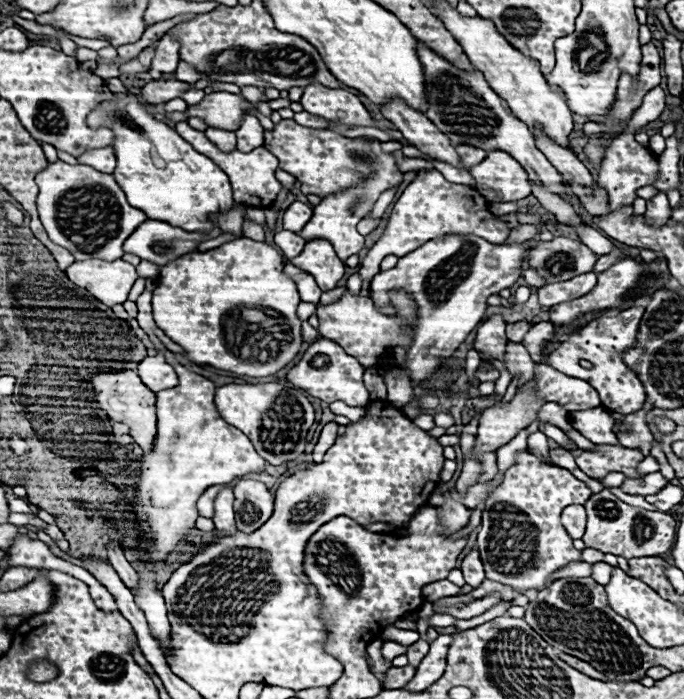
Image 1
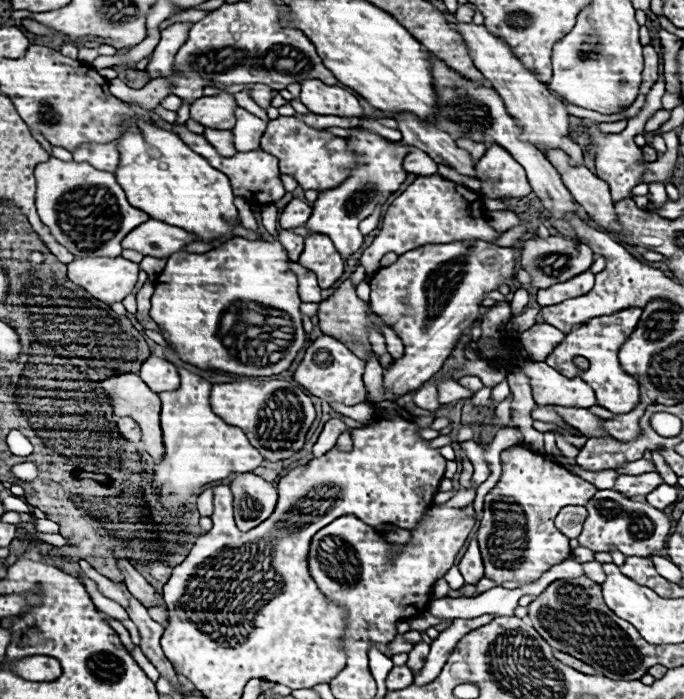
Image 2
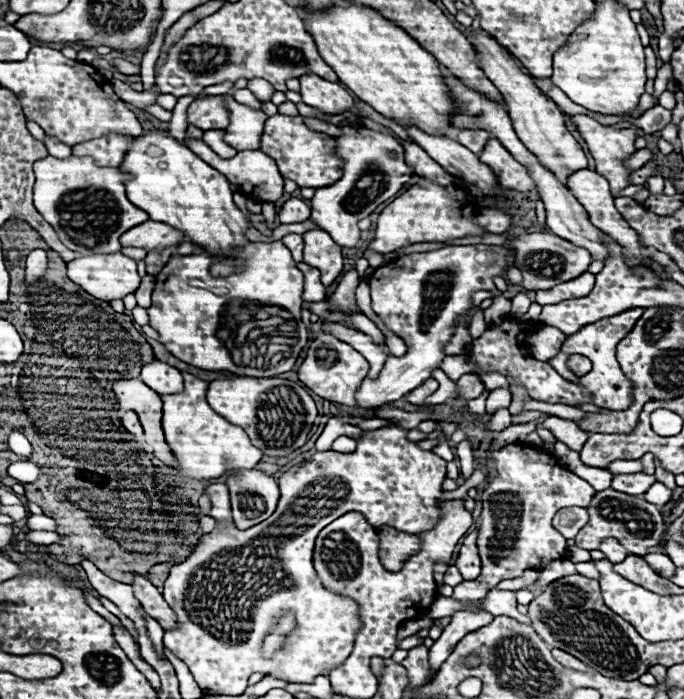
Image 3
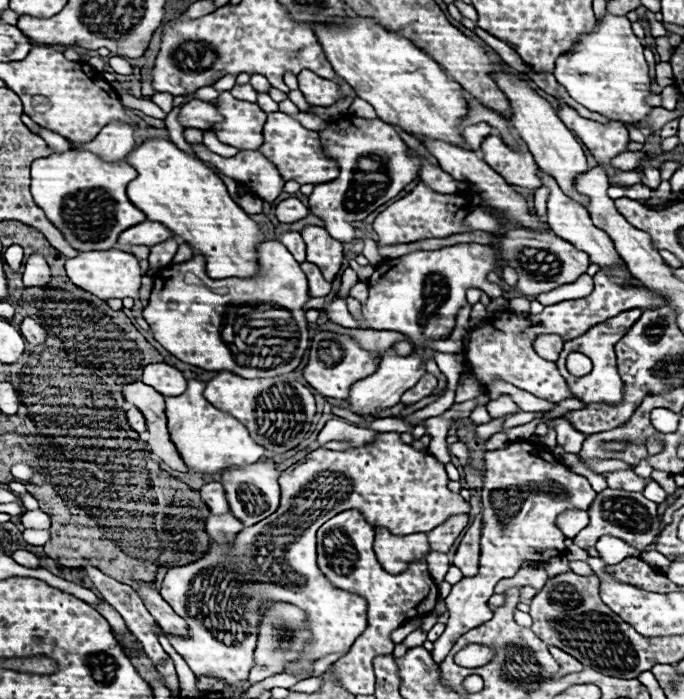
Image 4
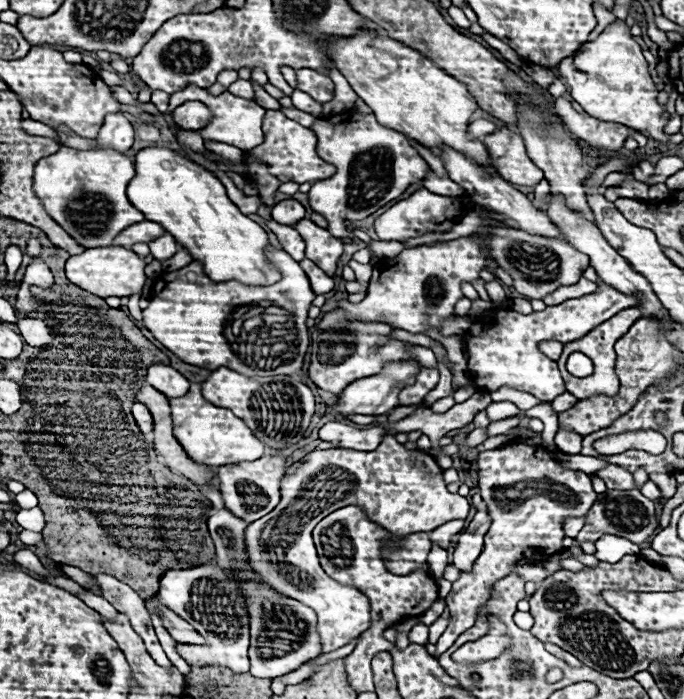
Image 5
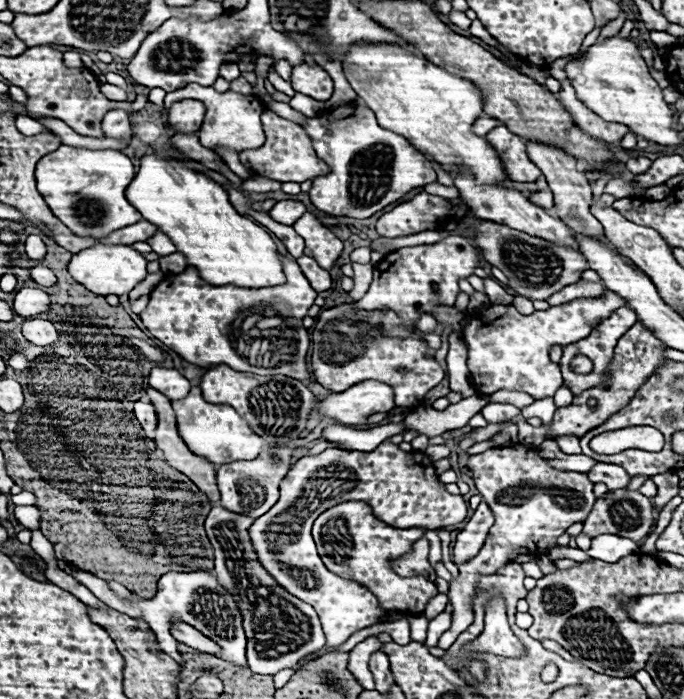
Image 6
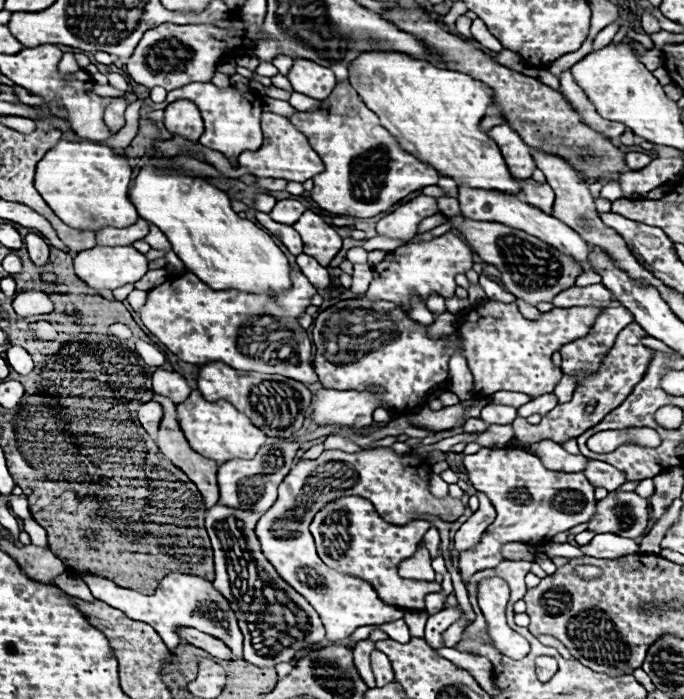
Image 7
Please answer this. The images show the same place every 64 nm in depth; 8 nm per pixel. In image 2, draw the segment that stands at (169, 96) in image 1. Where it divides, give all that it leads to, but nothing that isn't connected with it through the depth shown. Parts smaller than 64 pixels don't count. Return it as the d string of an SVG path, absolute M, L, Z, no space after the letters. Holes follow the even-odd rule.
M114 78L110 80L110 92L120 98L122 102L130 102L130 104L138 104L140 108L156 108L166 96L172 94L172 88L174 84L168 82L166 78L156 78L156 80L150 80L144 88L140 90L134 90L134 88L128 88L122 80Z

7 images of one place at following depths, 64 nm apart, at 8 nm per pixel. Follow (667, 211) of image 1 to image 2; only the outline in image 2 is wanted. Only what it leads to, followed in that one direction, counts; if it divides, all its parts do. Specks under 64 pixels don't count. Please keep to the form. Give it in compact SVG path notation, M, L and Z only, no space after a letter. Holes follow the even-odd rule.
M656 182L650 184L650 194L648 194L648 198L650 198L650 204L652 204L654 208L660 208L660 206L664 206L664 204L668 202L668 196L666 196L664 186L662 186L662 184L656 184Z

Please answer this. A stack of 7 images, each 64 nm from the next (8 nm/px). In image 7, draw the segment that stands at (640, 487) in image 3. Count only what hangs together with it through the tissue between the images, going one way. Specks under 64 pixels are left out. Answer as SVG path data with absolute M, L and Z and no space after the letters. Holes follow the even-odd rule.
M590 460L586 470L584 470L584 474L590 480L590 484L602 486L608 492L618 490L626 482L626 474L624 472L620 472L618 468L610 466L606 462L598 462L598 460Z

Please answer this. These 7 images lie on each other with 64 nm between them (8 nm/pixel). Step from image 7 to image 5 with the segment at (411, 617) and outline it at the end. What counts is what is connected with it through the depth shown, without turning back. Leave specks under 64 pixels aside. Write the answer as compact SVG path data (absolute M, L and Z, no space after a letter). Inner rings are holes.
M418 622L410 632L408 632L408 640L410 642L418 642L418 644L426 644L428 642L428 628L422 624L422 622Z

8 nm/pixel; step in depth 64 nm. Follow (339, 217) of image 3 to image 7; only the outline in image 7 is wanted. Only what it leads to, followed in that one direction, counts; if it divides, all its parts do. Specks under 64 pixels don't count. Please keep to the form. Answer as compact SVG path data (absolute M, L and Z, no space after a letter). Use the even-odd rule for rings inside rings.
M350 82L336 84L330 98L322 100L314 112L296 112L290 122L306 134L312 148L322 158L326 170L314 180L310 198L326 212L354 218L372 218L414 190L438 182L438 172L420 162L416 156L400 148L398 140L380 124L350 86Z

